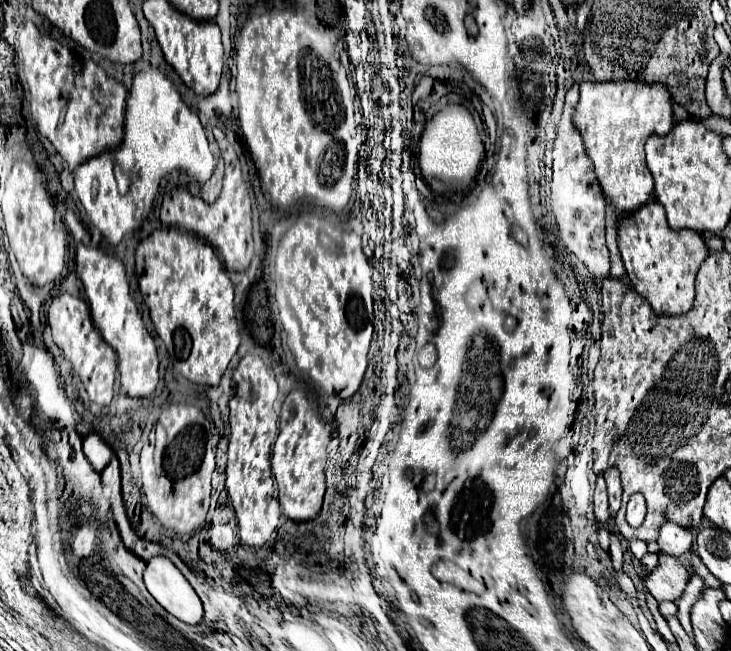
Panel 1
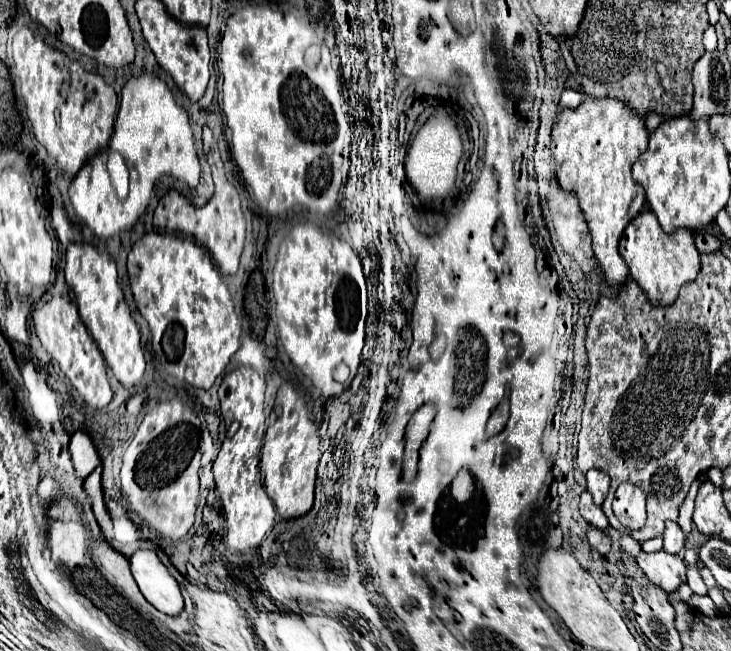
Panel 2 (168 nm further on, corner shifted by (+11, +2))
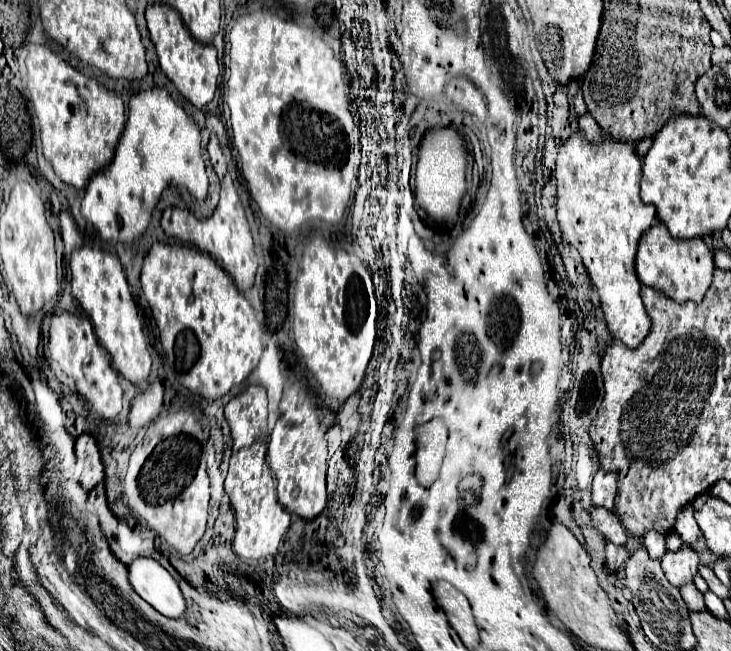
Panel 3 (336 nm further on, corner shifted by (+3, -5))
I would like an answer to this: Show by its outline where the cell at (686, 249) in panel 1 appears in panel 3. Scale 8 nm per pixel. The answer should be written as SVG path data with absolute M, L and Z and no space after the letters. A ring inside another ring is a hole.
M658 222L640 240L636 254L636 272L644 286L656 288L676 302L702 302L710 288L714 274L714 252L704 244L702 238L676 240L668 234L668 228Z

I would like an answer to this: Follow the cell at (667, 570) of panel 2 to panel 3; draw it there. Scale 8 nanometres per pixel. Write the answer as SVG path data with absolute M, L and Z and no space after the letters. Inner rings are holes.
M682 544L682 548L678 552L668 550L662 556L664 574L674 586L682 586L686 582L692 582L694 574L698 572L698 566L700 566L698 552L686 544Z

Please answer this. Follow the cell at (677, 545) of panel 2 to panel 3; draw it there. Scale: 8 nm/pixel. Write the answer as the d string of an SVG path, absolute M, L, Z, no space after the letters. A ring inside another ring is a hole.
M688 504L688 506L676 516L674 530L682 536L684 544L692 546L692 544L696 542L696 538L700 536L700 528L696 526L696 520L694 520L694 506L692 506L692 504Z

